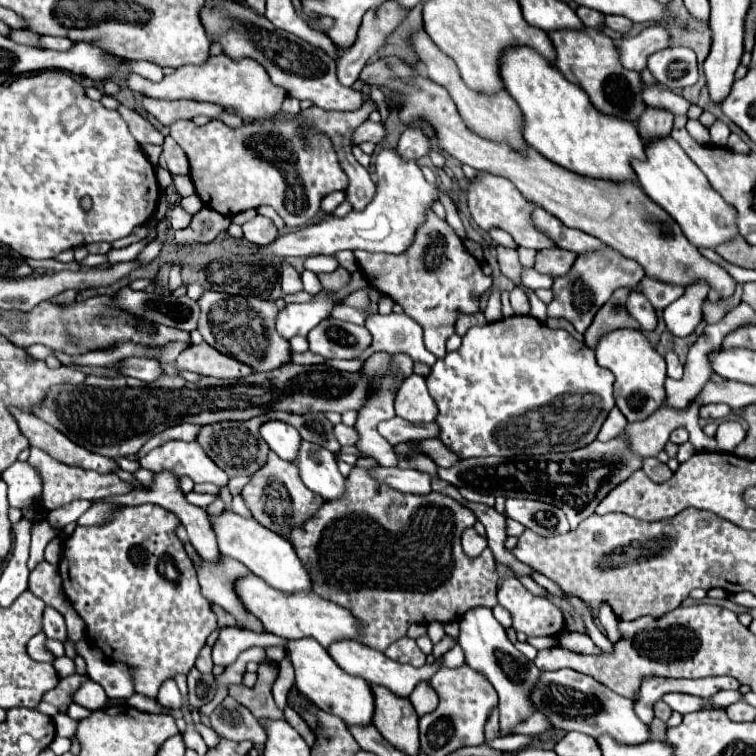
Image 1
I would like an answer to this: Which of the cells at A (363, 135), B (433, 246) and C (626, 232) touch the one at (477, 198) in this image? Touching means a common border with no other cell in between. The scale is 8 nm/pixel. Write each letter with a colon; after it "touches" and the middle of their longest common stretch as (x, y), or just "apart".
A: apart
B: apart
C: touches (512, 183)

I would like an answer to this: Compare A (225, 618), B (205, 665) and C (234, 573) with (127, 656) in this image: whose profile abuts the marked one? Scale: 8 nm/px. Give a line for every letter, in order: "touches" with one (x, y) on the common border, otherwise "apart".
A: touches (215, 616)
B: touches (198, 655)
C: touches (199, 586)

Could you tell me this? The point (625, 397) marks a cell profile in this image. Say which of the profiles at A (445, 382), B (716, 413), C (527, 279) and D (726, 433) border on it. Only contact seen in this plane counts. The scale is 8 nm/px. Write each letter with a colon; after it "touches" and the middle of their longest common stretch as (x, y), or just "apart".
A: touches (610, 371)
B: apart
C: apart
D: apart

